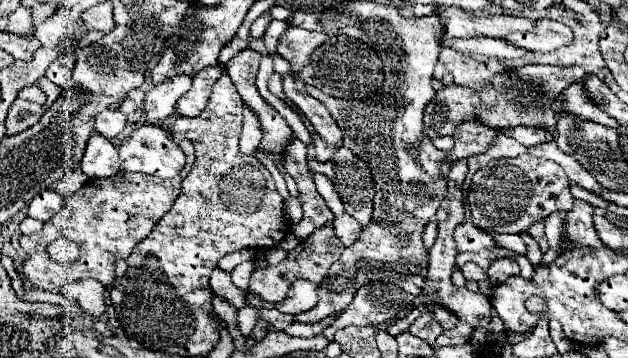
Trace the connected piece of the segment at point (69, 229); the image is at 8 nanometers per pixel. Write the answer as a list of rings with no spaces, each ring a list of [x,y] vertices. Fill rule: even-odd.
[[[181,141],[179,145],[186,155],[186,163],[181,173],[173,179],[159,179],[159,177],[147,177],[145,173],[117,173],[115,177],[107,177],[107,179],[91,179],[87,181],[87,185],[83,185],[83,189],[79,189],[77,193],[73,193],[71,197],[65,199],[65,205],[61,207],[59,213],[55,213],[55,217],[51,217],[43,229],[39,233],[33,235],[23,235],[21,237],[21,249],[25,253],[25,265],[23,265],[23,275],[27,279],[29,285],[47,289],[47,291],[61,291],[61,287],[69,281],[75,279],[87,279],[93,277],[97,281],[101,281],[103,285],[111,285],[113,277],[115,277],[115,267],[113,267],[113,257],[127,259],[131,251],[143,237],[147,237],[147,233],[155,227],[155,223],[171,209],[173,201],[179,195],[181,189],[181,181],[189,175],[191,167],[195,161],[195,150],[191,141]],[[59,237],[67,237],[73,239],[77,245],[81,245],[83,253],[75,263],[57,263],[53,259],[49,259],[45,247],[59,239]]]

